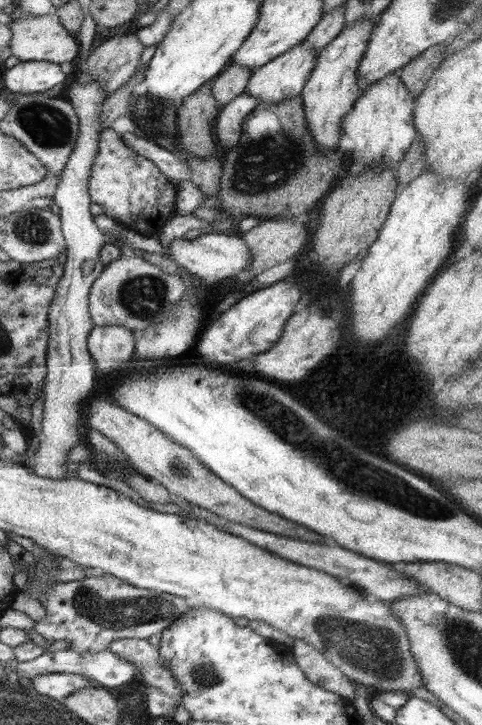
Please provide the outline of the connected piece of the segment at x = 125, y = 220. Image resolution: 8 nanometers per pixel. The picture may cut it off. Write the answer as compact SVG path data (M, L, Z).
M112 128L101 130L100 149L88 181L92 202L100 204L103 213L144 235L157 235L175 214L175 184L152 160L138 154Z

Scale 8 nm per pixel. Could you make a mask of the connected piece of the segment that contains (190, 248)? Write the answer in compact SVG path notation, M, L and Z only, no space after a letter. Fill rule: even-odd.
M202 233L198 238L184 240L175 238L167 246L163 246L162 254L170 257L178 266L191 275L199 276L205 280L219 281L231 276L236 276L245 270L253 259L253 254L248 250L241 234L208 234Z

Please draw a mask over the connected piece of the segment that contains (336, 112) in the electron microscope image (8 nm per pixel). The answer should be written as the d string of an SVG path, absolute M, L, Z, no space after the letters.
M362 19L343 27L333 42L329 42L318 52L315 67L303 86L300 95L305 110L306 126L325 153L341 150L339 142L342 118L353 109L354 103L362 93L357 72L375 23L370 19Z

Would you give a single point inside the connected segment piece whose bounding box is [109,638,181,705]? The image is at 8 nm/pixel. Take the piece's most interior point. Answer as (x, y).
(140, 653)

